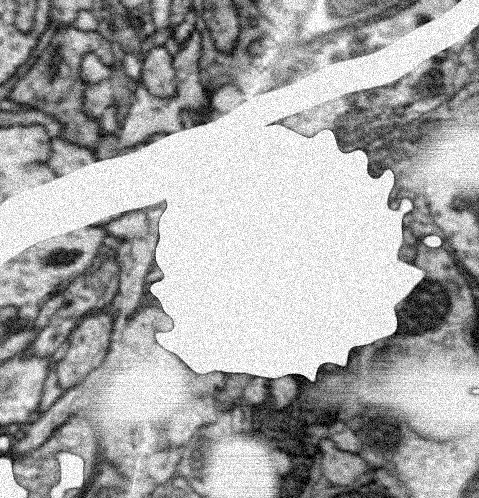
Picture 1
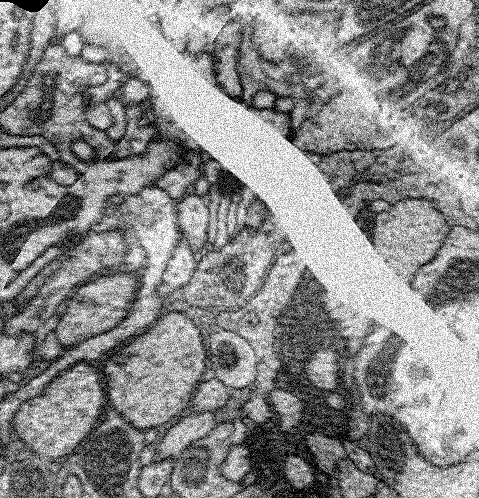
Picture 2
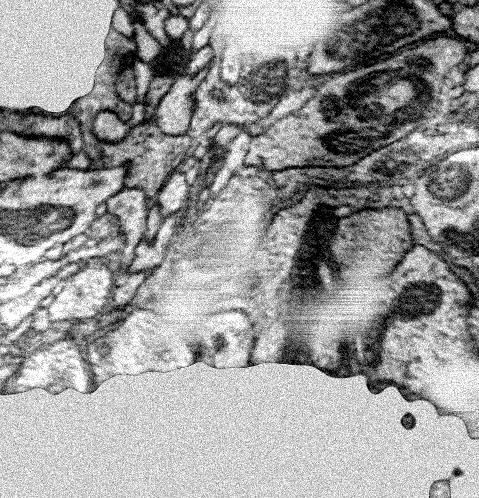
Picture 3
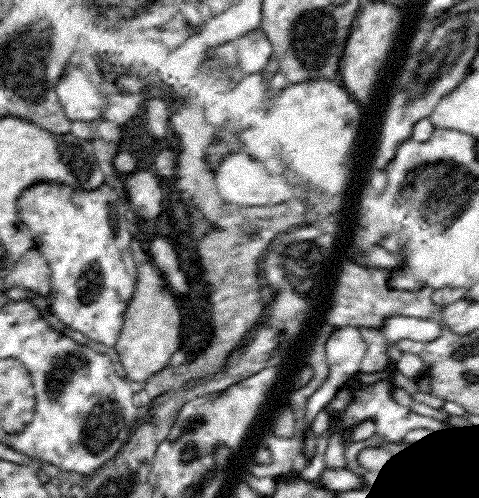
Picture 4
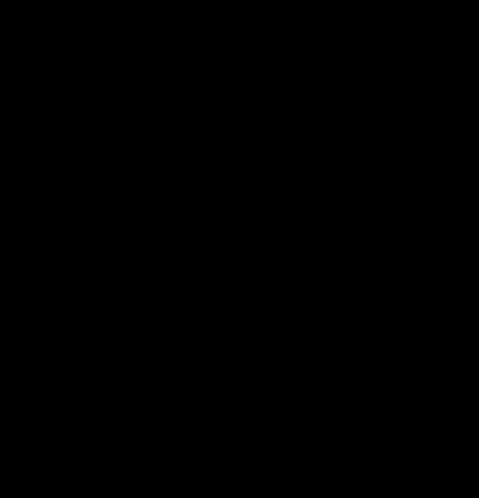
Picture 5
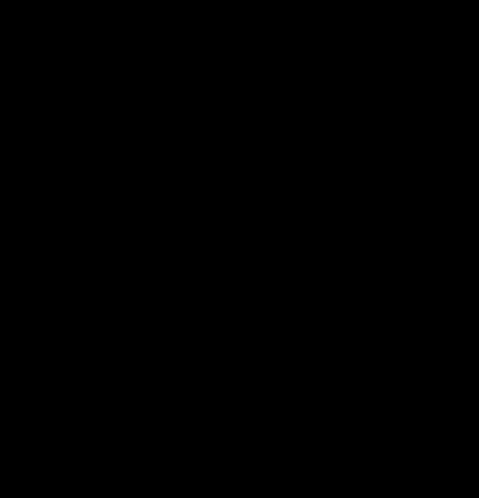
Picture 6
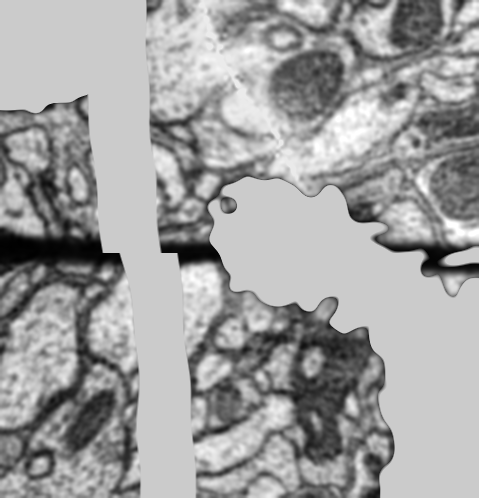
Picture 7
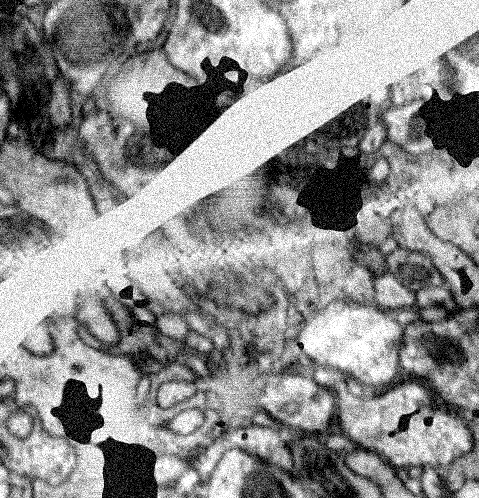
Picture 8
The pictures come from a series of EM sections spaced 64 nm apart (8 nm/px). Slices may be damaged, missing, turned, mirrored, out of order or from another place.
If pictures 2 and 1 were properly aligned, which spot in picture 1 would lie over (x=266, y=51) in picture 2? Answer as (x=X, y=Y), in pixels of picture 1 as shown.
(x=223, y=45)

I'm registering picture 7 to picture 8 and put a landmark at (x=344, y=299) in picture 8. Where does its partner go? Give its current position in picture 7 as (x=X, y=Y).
(x=223, y=308)

